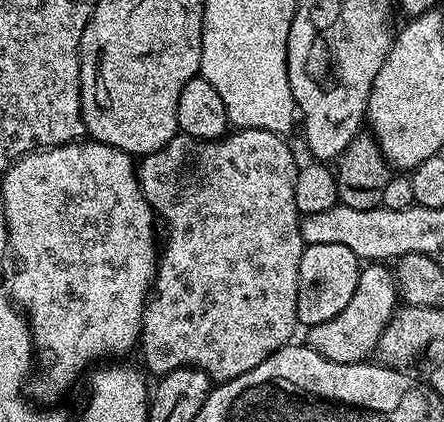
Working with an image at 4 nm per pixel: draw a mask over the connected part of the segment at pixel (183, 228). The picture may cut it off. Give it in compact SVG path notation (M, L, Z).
M235 129L212 142L179 132L174 135L172 141L164 144L164 148L145 155L137 163L136 173L142 195L148 200L148 204L160 219L161 225L162 222L166 225L167 230L166 238L164 234L164 245L160 250L154 288L146 300L146 312L142 317L140 351L142 350L143 363L141 362L141 365L151 375L154 373L154 376L161 376L178 368L191 366L205 372L214 384L236 380L236 376L244 376L244 372L252 372L256 364L268 360L268 356L272 356L280 347L287 345L293 339L290 337L293 336L294 329L299 329L298 273L304 243L300 232L300 215L296 208L294 189L300 166L299 163L294 163L294 154L285 141L287 139L281 134L262 130Z

